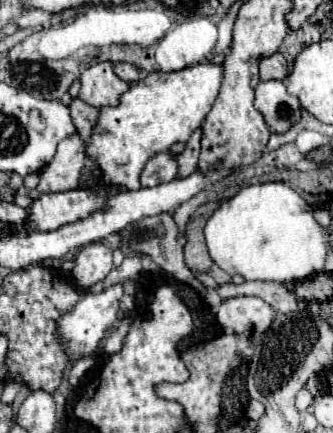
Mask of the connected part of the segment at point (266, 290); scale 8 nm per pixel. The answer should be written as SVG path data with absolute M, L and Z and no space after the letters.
M243 282L243 284L225 284L219 286L221 298L235 298L235 296L259 296L267 304L271 304L277 312L289 314L297 310L297 296L285 284L273 282Z

